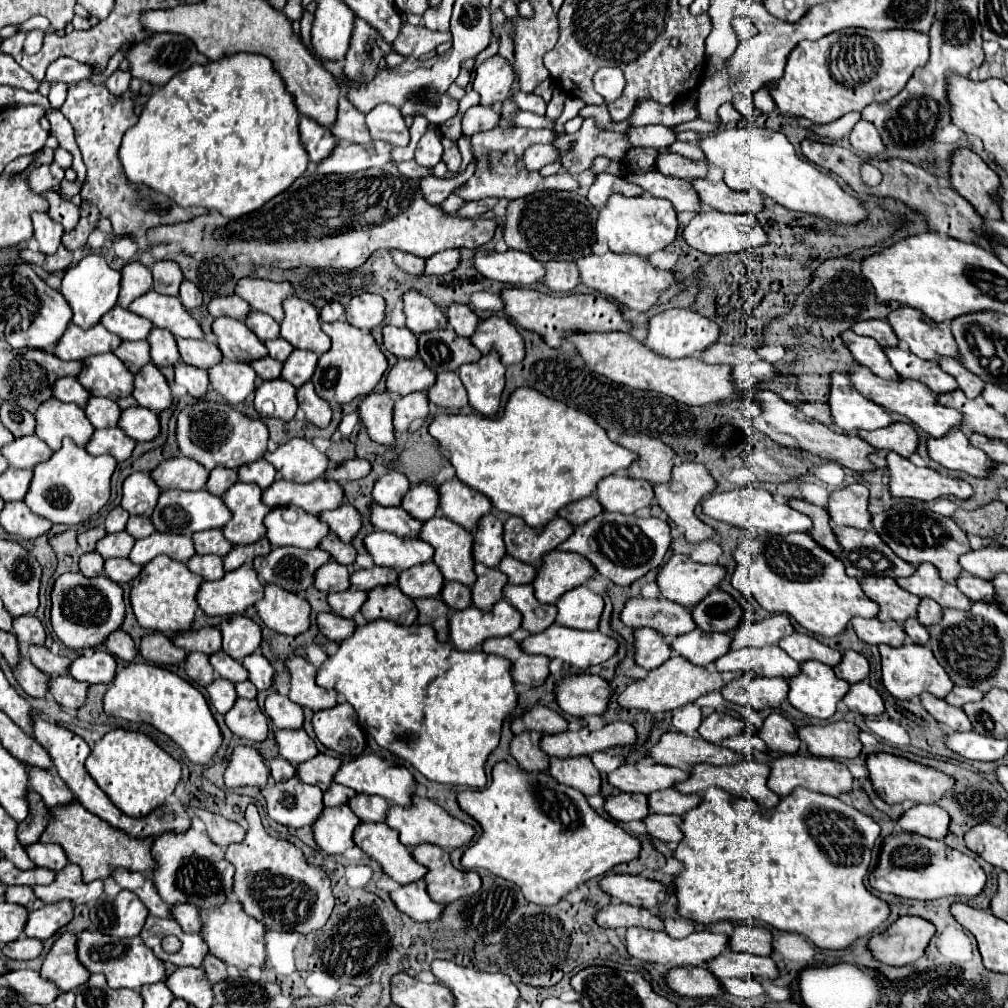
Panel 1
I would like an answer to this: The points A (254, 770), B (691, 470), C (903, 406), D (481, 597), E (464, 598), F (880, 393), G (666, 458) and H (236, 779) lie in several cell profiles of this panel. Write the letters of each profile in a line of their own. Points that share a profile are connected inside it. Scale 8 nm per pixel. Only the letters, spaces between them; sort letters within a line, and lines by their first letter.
A H
B
C F
D
E
G

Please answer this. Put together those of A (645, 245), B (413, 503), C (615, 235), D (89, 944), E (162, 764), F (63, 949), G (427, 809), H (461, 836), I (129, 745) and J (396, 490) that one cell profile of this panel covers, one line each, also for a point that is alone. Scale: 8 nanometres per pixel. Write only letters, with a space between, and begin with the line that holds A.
A C
B
D
E I
F
G H
J

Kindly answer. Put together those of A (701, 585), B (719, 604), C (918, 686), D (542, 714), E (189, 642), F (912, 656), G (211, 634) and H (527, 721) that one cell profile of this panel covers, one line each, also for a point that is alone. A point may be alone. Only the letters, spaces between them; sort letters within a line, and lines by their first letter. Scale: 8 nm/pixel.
A
B
C F
D H
E G

